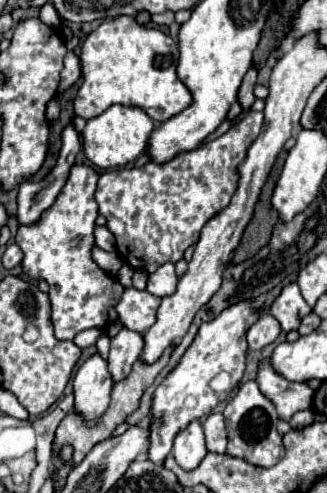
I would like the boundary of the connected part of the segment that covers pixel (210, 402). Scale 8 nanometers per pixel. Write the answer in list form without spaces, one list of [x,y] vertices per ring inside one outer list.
[[[237,303],[237,307],[229,307],[217,319],[207,321],[199,327],[197,337],[183,353],[175,369],[161,381],[161,385],[153,393],[151,401],[151,427],[149,427],[149,459],[157,465],[165,461],[173,447],[173,439],[179,431],[183,431],[191,421],[209,415],[225,397],[227,393],[217,393],[211,389],[211,379],[219,371],[229,371],[233,383],[237,385],[245,371],[245,355],[247,355],[247,329],[257,321],[261,311],[253,309],[251,303]]]

